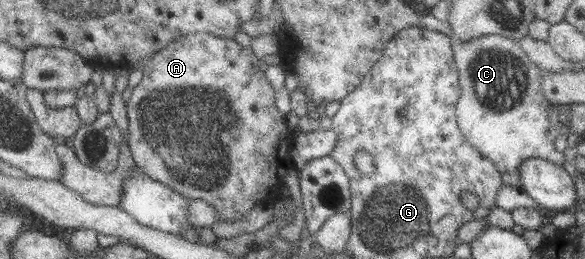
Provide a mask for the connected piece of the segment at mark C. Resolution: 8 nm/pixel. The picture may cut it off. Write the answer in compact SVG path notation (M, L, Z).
M485 34L468 40L450 40L459 75L461 95L455 105L457 127L463 137L488 157L501 174L513 174L529 158L562 165L563 154L556 151L553 139L560 130L549 125L545 110L550 103L543 97L541 70L533 64L515 39Z

